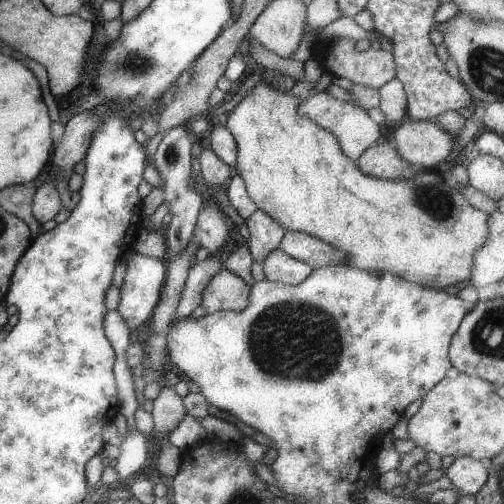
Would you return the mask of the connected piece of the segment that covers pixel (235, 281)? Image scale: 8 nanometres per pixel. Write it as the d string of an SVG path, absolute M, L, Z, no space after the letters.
M226 268L221 269L203 291L201 306L208 314L219 311L242 311L248 307L251 287Z

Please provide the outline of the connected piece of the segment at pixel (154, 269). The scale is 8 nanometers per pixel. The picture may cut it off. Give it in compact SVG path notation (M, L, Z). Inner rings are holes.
M136 253L127 262L117 312L126 320L131 332L142 326L152 316L154 306L159 305L164 278L167 278L164 260Z

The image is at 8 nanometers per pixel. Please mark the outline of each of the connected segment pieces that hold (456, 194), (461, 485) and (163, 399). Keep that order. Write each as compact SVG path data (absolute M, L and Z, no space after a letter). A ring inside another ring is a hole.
M259 82L258 85L246 94L245 98L234 108L234 111L230 112L231 114L226 124L237 145L237 164L234 167L234 171L244 180L248 195L257 205L257 209L269 215L286 231L307 233L312 237L317 237L320 241L330 244L338 251L348 254L348 260L346 260L348 266L381 270L424 288L439 290L456 285L462 282L462 280L470 280L475 251L479 249L488 237L488 214L472 206L467 196L463 194L458 186L452 187L448 185L448 182L443 179L442 171L421 168L418 169L415 177L399 180L380 179L364 174L363 171L360 171L356 162L348 159L343 154L343 150L339 146L339 140L335 138L331 131L325 130L318 123L314 123L311 119L299 114L301 102L302 100L294 95L290 95L289 92L286 94L275 92L269 85Z
M461 457L445 470L445 476L464 495L476 495L489 478L489 469L477 459Z
M162 387L160 395L153 402L154 410L151 414L158 433L172 433L187 416L183 398L175 392L174 387Z

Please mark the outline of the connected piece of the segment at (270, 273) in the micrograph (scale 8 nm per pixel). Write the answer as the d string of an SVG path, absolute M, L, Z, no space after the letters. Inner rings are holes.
M279 249L270 252L263 264L268 281L280 282L289 286L297 286L307 281L314 273L314 268L306 262L291 258Z

